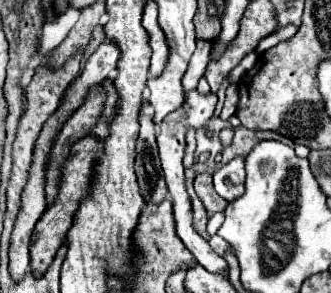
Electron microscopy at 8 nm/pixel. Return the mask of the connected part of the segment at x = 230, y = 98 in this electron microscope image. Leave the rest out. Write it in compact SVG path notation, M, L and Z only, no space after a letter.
M230 85L226 89L226 101L224 101L224 109L220 113L220 119L228 121L236 113L236 107L238 107L238 91L236 91L236 85Z

